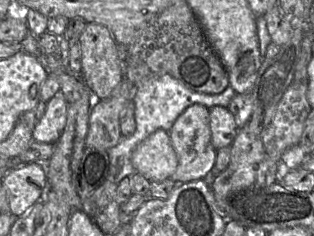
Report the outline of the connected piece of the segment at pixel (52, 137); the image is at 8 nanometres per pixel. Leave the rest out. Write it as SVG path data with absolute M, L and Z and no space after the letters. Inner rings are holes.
M61 92L46 103L46 110L32 130L33 141L56 144L64 131L68 103Z

